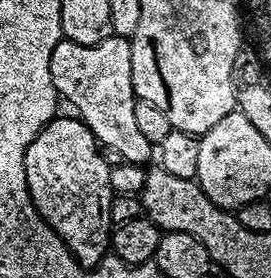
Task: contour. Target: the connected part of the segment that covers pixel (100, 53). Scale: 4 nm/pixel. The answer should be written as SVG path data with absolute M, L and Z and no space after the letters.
M116 36L103 40L94 46L84 46L64 40L58 42L55 52L51 52L51 80L58 95L74 106L76 113L88 130L97 138L106 151L114 150L125 162L145 162L149 158L151 144L135 121L135 104L137 95L133 93L131 80L131 41Z

